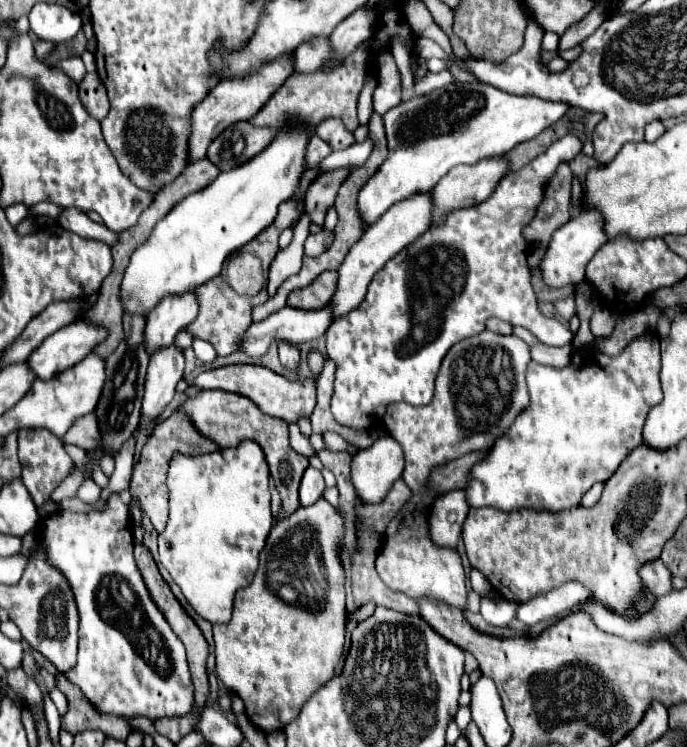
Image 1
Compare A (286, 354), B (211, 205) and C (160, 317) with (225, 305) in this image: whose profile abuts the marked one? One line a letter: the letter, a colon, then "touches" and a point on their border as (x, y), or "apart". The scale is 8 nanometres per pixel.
A: apart
B: touches (209, 280)
C: touches (197, 309)

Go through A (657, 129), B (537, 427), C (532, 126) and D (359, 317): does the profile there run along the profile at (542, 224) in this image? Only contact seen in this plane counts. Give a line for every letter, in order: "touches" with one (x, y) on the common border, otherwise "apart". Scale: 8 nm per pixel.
A: apart
B: apart
C: apart
D: touches (540, 203)

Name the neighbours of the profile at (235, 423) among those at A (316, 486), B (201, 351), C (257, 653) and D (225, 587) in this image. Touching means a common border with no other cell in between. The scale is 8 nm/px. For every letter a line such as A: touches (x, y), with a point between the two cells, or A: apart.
A: touches (299, 485)
B: apart
C: touches (290, 514)
D: touches (258, 445)

